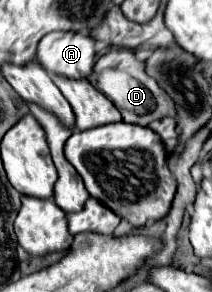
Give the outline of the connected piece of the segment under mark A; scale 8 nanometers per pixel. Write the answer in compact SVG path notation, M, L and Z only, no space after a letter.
M50 32L38 44L36 62L50 74L82 80L94 68L94 40L78 32Z

